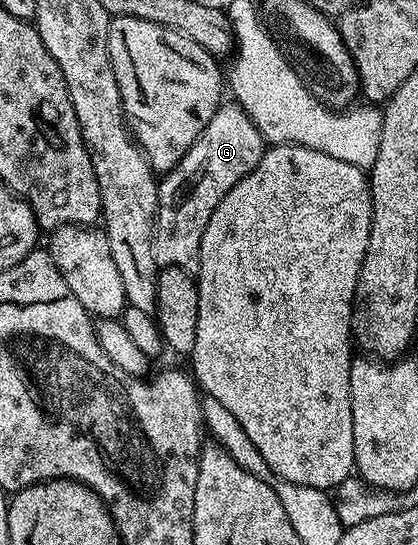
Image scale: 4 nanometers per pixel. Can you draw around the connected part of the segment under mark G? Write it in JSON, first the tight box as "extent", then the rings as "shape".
{"extent":[152,103,266,275],"shape":[[[221,103],[216,109],[214,119],[206,127],[204,136],[194,142],[190,151],[159,182],[156,198],[155,228],[152,231],[153,257],[160,269],[178,267],[193,275],[200,272],[200,244],[206,231],[206,223],[210,223],[210,215],[226,199],[232,190],[258,163],[266,152],[266,142],[250,114],[237,103]]]}

